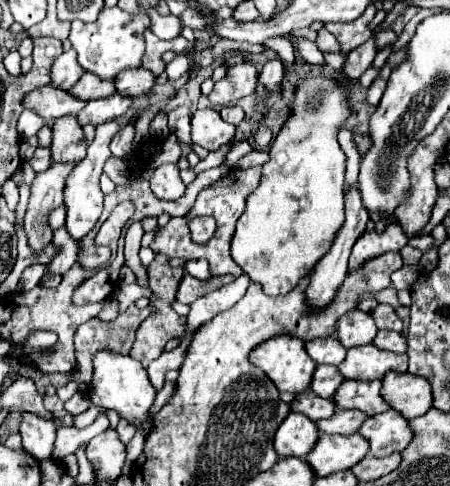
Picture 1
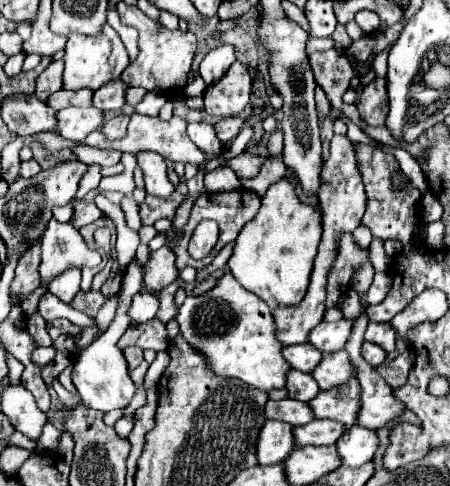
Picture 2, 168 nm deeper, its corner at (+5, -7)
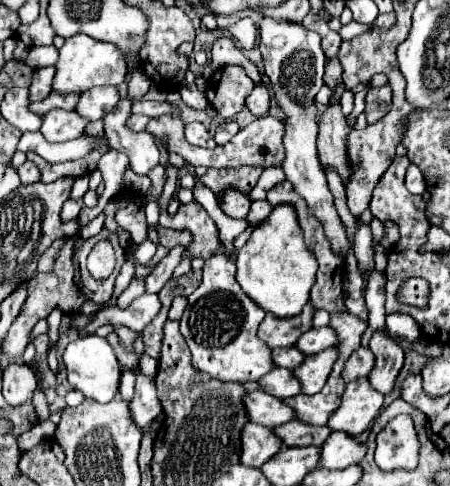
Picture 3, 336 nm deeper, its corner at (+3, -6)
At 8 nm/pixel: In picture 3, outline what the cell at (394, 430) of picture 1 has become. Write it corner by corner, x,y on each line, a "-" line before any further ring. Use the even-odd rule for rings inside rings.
334,431
322,445
320,465
326,469
342,469
360,463
364,457
366,443
358,441
354,435
344,435
344,431

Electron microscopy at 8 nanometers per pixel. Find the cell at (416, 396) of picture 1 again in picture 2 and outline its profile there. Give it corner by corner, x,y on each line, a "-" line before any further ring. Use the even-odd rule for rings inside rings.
360,298
360,304
362,304
362,316
358,316
354,320
354,328
352,328
352,334
346,342
346,352
350,354
350,362
356,370
356,378
360,382
360,410
358,410
358,418
356,418
356,424
358,426
364,426
364,428
370,428
370,430
378,430
382,426
386,426
394,416
398,416
398,412
404,410
404,404
400,400
394,400
394,394
392,394
392,388
386,384
386,380
376,372
376,368
372,368
370,364
366,364
360,356
360,346
364,342
364,332
366,332
366,326
368,326
368,316
366,316
366,308
368,308
368,302
364,298

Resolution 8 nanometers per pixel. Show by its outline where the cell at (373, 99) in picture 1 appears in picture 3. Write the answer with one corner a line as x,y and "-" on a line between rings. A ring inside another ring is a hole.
390,85
378,87
378,89
370,89
366,95
366,119
368,123
376,123
378,119
382,119
392,107
392,89

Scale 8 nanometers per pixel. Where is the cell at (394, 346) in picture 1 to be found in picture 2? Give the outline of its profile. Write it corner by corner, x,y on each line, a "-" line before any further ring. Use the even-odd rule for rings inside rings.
364,342
362,344
362,358
370,364
370,366
380,366
386,360
386,352
382,352
382,348
378,348
376,344

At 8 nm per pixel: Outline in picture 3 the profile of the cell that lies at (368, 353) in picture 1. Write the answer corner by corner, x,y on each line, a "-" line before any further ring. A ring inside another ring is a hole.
336,347
324,349
322,353
308,355
300,367
294,369
294,375
302,383
302,393
314,395
316,391
322,391
336,359
338,359
338,350

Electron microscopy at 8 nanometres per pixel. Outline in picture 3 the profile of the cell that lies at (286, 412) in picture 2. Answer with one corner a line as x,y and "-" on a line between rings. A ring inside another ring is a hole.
264,391
248,393
244,397
244,405
250,421
266,427
278,427
296,419
296,411
292,411
282,399
276,399

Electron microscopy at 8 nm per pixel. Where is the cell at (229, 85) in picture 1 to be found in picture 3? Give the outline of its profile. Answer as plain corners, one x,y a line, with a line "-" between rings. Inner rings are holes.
238,65
220,67
208,79
206,97
216,113
224,119
232,119
244,109
246,97
252,93
254,81

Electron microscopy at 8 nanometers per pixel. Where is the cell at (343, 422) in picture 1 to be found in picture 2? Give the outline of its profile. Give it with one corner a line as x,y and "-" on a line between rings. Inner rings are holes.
310,420
304,426
296,426
294,432
294,440
298,446
324,446
324,444
336,444
338,436
342,436
346,428
342,428
342,424
334,422
334,420

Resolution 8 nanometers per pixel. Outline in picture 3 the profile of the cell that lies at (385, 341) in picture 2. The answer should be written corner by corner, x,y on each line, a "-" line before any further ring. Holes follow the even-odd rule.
376,331
372,335
370,349
376,355
376,365
370,371
368,379
376,391
384,391
384,395
388,395
388,391
392,391
394,381
402,369
404,351
384,331

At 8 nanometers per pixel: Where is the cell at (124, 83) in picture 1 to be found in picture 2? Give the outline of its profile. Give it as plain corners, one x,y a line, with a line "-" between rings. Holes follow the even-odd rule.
114,80
110,84
104,84
102,88
98,88
92,96
92,106
102,110
102,112
110,112
110,110
118,110
124,106
124,92
126,92
126,84
122,84
120,80

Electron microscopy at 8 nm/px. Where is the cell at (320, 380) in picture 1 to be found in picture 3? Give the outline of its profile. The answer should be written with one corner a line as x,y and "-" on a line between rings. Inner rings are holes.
274,367
258,383
260,383
262,391
266,391
278,399
288,399
292,395
300,395
300,381
296,379
296,375
292,371
282,369
282,367

